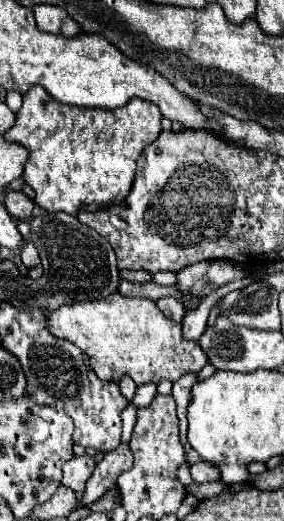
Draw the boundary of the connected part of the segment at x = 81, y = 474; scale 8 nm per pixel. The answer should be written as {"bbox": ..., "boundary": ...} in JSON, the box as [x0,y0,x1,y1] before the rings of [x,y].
{"bbox":[62,455,96,497],"boundary":[[[90,455],[72,457],[72,459],[66,461],[64,467],[62,467],[62,471],[64,471],[62,485],[70,487],[78,497],[82,497],[84,487],[86,487],[86,481],[90,479],[94,467],[96,467],[96,463],[94,463],[94,459],[92,459]]]}

